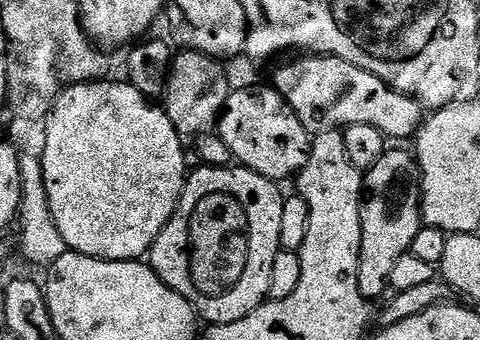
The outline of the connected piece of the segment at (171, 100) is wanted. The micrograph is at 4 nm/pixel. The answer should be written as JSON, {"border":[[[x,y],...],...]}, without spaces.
{"border":[[[180,50],[172,57],[172,69],[168,72],[168,88],[162,97],[162,107],[170,122],[180,131],[181,137],[199,138],[209,135],[219,125],[220,116],[228,101],[230,85],[228,72],[221,61],[201,52]]]}

